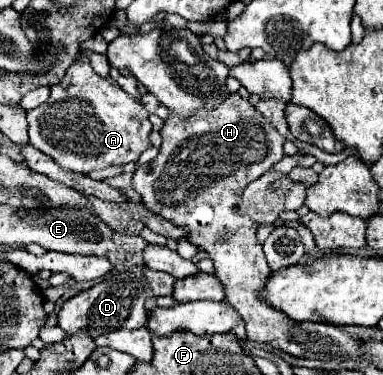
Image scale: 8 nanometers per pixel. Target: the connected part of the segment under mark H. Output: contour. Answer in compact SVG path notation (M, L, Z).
M233 93L215 113L197 113L191 121L169 113L161 137L163 145L159 155L135 171L133 189L141 195L149 211L191 231L189 241L213 259L215 277L225 289L227 303L233 305L245 321L247 337L299 359L323 359L329 355L345 359L365 357L367 351L361 347L359 337L335 325L299 325L257 297L271 269L255 237L259 225L249 221L249 217L239 217L239 213L235 213L235 201L239 201L239 193L243 193L251 181L267 173L283 157L285 139L271 121L263 119L247 99Z

